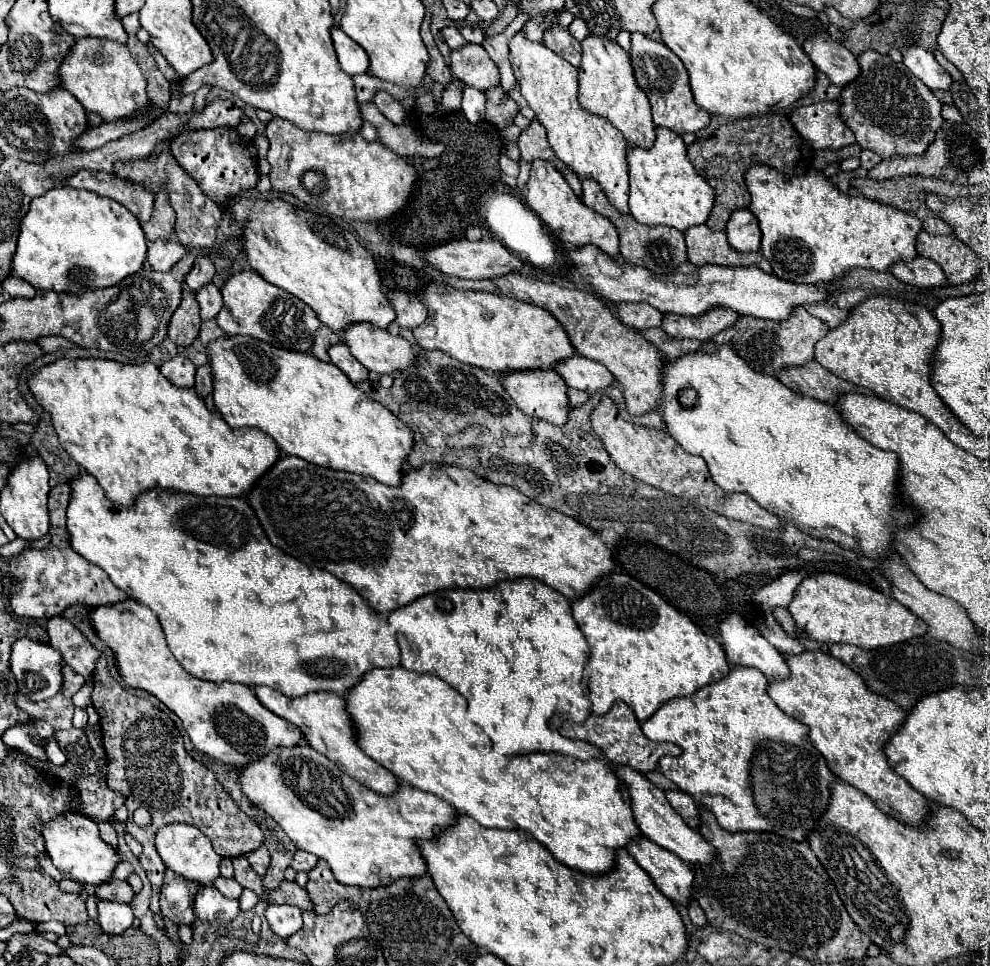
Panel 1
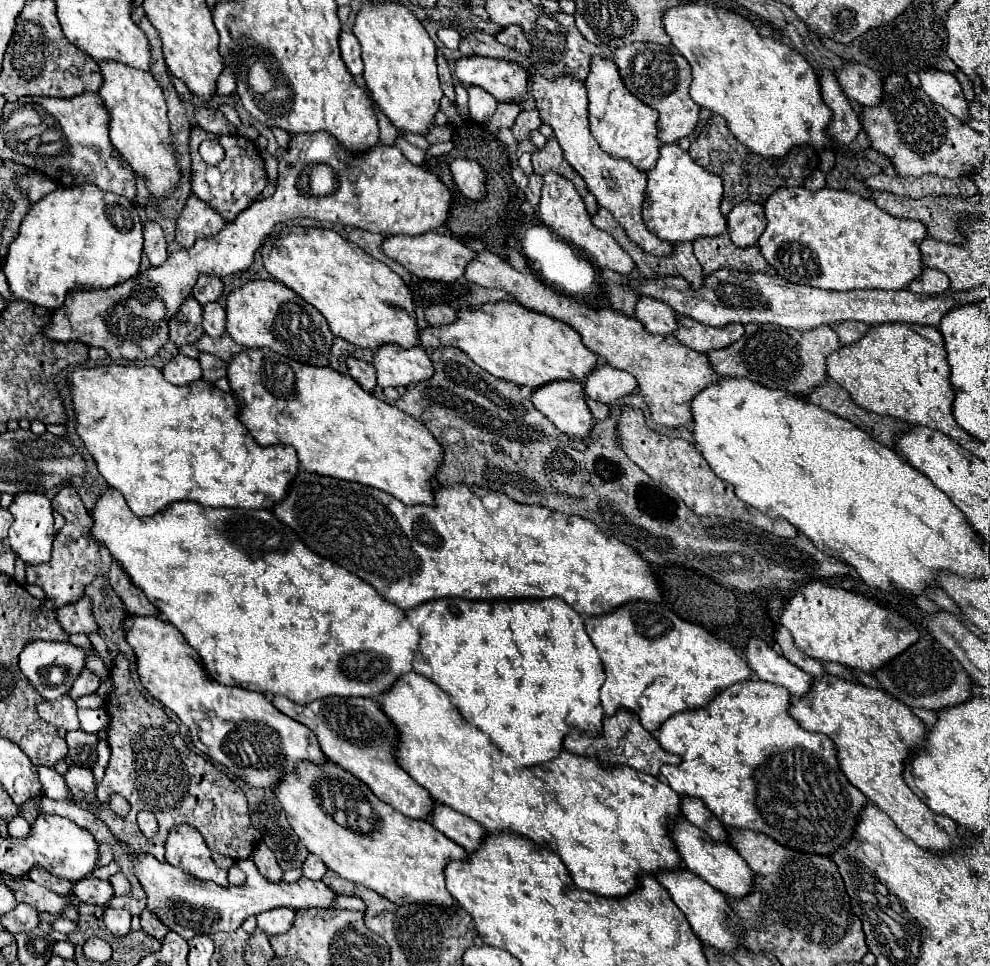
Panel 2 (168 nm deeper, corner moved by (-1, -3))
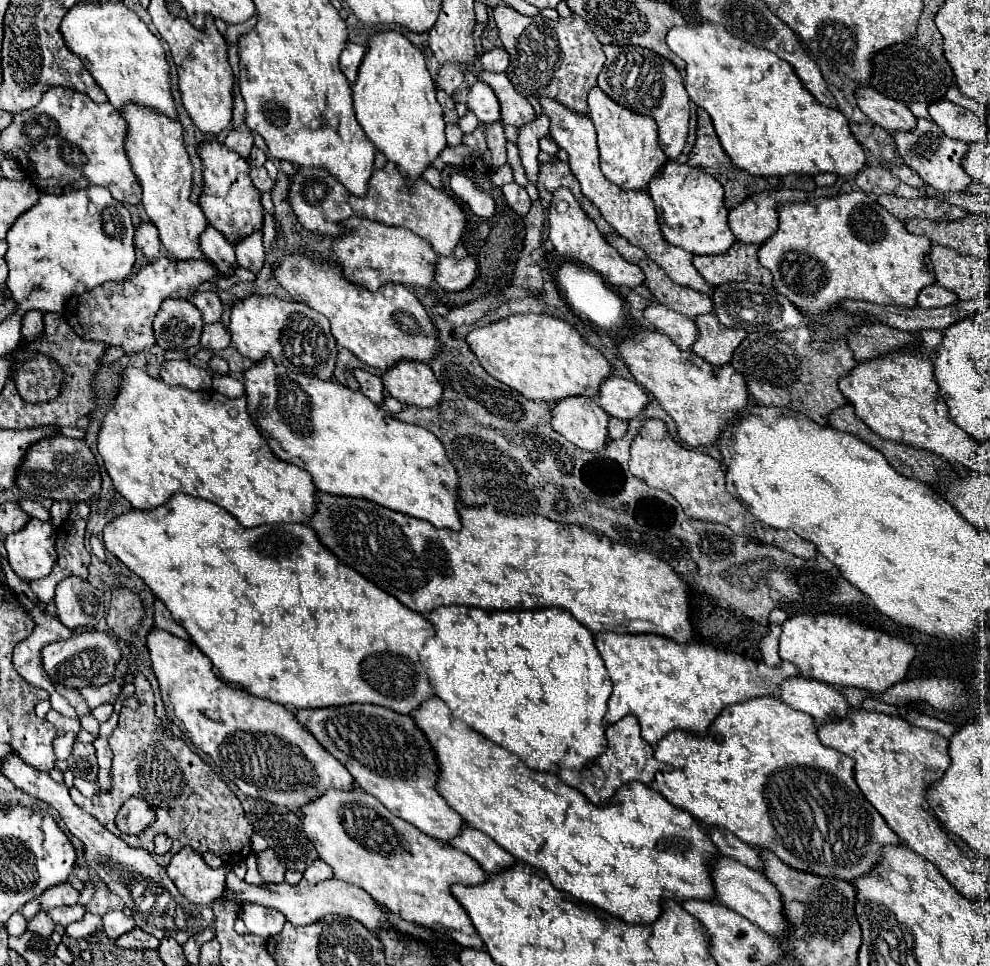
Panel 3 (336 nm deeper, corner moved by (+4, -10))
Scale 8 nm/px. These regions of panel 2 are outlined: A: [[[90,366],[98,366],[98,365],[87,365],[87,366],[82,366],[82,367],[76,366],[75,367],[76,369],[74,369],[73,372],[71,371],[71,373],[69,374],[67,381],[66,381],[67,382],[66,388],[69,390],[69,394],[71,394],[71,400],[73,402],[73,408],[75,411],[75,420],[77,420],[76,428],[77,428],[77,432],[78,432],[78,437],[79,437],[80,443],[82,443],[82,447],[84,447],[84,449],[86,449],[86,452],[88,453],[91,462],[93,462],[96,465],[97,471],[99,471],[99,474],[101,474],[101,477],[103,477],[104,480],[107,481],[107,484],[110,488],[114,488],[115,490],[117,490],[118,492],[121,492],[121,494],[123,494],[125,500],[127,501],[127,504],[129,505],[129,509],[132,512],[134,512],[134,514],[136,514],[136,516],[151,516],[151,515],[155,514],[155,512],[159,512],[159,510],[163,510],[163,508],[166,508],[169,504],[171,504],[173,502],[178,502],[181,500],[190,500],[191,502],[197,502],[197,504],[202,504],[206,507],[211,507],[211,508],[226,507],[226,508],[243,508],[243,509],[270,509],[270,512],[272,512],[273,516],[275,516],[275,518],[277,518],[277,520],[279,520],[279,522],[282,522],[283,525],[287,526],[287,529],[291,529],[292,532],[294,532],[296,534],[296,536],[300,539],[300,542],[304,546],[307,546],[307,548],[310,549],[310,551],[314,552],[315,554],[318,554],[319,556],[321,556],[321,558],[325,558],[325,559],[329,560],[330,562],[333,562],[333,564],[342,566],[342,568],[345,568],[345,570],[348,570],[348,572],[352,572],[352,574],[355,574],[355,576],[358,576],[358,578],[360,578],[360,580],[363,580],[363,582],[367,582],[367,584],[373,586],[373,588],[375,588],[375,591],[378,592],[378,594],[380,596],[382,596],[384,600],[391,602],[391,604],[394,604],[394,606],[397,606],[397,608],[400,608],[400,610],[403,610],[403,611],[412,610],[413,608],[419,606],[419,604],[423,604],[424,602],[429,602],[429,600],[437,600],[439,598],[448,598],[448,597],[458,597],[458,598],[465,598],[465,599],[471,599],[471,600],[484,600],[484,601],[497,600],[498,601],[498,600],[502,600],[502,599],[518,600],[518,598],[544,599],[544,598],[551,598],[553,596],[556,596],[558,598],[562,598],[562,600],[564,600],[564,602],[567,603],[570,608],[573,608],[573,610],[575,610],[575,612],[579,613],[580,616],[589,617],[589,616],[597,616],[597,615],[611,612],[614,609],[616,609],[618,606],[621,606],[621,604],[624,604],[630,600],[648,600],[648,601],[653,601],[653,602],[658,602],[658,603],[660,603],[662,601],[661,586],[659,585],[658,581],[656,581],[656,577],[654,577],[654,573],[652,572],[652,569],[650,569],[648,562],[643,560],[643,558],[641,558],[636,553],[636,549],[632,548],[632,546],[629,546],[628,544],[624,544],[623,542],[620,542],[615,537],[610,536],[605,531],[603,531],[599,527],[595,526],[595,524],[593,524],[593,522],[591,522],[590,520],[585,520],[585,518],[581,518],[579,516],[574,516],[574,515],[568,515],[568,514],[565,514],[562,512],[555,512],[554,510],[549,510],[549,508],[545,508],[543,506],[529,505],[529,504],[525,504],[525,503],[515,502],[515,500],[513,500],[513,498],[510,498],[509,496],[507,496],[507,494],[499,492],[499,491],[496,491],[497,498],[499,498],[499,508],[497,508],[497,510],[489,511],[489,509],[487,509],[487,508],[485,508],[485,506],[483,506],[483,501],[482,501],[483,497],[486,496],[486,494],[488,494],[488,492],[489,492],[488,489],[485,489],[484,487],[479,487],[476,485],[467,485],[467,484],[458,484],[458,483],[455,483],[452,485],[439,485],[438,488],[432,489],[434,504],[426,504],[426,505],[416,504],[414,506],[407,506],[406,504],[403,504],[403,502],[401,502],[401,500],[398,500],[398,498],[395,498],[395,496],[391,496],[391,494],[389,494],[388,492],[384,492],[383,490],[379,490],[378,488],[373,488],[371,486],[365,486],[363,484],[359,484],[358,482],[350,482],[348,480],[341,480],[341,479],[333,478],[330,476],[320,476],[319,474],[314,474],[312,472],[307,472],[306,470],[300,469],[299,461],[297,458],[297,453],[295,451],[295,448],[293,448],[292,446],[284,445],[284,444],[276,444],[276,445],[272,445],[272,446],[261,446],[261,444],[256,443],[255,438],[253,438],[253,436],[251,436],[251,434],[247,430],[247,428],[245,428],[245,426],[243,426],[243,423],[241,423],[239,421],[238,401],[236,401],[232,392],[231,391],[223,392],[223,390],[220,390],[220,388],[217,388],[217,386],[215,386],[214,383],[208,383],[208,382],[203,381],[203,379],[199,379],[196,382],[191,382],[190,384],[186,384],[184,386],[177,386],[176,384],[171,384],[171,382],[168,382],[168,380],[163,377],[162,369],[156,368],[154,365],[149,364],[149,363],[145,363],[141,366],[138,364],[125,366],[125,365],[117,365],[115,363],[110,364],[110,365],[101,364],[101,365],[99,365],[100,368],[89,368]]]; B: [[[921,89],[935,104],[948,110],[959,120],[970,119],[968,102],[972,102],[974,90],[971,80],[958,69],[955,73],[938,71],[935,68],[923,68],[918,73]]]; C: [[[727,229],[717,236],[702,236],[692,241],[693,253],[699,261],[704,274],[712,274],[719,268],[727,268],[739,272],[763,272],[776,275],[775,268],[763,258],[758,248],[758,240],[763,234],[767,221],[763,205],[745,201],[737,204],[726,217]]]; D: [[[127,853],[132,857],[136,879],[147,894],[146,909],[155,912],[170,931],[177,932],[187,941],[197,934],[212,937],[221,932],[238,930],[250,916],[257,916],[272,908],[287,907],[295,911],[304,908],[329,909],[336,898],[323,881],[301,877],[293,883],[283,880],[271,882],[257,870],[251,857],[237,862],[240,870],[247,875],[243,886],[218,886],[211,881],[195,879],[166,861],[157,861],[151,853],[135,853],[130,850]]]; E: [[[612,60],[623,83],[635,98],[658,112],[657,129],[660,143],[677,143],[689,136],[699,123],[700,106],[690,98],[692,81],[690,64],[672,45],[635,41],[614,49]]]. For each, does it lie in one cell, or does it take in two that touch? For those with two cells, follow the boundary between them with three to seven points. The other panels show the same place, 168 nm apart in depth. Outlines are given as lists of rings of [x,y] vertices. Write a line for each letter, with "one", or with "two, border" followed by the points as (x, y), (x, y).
A: two, border (300, 469), (289, 482), (284, 497), (269, 508)
B: two, border (955, 73), (954, 76), (962, 87), (963, 95), (968, 101)
C: two, border (727, 231), (730, 239), (739, 247), (757, 245)
D: one
E: one

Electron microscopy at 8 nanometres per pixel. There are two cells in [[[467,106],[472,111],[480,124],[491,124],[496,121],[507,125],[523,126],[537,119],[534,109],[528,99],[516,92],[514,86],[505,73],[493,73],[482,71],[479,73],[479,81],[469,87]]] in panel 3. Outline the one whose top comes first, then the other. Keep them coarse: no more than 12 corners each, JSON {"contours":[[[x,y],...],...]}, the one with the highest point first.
{"contours":[[[482,71],[500,103],[500,122],[523,126],[537,119],[528,99],[505,73]],[[487,83],[469,87],[467,106],[480,124],[500,120],[500,103]]]}

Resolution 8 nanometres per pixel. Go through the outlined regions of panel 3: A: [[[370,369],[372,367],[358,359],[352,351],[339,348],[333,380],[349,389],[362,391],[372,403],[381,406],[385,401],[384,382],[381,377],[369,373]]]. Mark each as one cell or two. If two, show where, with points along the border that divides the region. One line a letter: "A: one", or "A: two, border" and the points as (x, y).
A: two, border (367, 371), (358, 368), (352, 372), (360, 389)

